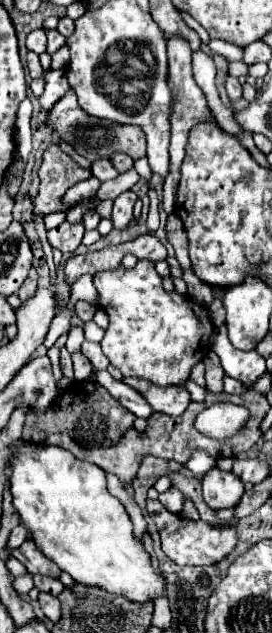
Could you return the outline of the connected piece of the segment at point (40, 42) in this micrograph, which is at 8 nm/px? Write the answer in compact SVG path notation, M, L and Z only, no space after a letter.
M42 28L32 30L32 32L28 34L28 38L26 38L26 48L32 50L32 52L36 52L36 54L46 52L46 34L44 34Z

